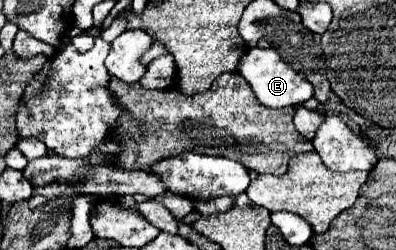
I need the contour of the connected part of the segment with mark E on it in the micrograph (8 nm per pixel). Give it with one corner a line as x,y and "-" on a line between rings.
261,47
247,49
243,53
243,57
239,59
239,69
237,71
247,79
247,83
253,87
259,103
265,105
265,107
271,107
271,109
297,107
297,105
303,105
307,99
313,97
311,83
305,77
301,77
297,71
293,71
279,57
279,53
273,47
267,47
267,49
261,49

